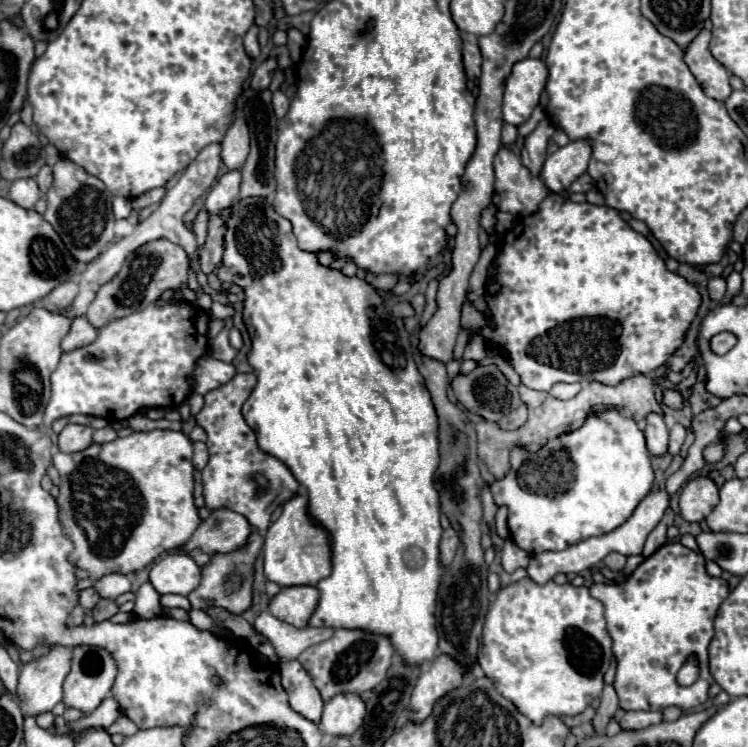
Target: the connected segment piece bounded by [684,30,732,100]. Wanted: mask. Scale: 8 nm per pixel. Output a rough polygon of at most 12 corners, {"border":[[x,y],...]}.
{"border":[[710,30],[684,50],[684,62],[710,98],[726,100],[730,74],[712,58]]}

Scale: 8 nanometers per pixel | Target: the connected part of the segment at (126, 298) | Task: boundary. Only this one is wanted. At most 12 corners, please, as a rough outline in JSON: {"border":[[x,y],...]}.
{"border":[[170,240],[134,250],[86,318],[94,328],[188,284],[188,254]]}

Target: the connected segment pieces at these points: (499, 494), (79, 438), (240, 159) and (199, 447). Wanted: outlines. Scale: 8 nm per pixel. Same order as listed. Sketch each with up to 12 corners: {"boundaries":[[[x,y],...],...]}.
{"boundaries":[[[616,408],[530,458],[496,506],[528,554],[618,528],[652,490],[644,432]],[[68,424],[60,432],[62,452],[80,452],[92,444],[92,428]],[[244,116],[226,130],[220,144],[224,164],[242,168],[250,148]],[[194,442],[196,470],[202,470],[208,462],[208,450],[204,442]]]}

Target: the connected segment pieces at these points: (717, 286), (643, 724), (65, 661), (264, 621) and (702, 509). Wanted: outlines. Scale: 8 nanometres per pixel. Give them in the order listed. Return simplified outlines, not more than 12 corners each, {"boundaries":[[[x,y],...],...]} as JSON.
{"boundaries":[[[724,278],[708,280],[708,296],[722,302],[726,294]],[[626,712],[622,730],[644,730],[662,722],[662,712]],[[54,646],[20,668],[24,716],[62,700],[72,648]],[[270,612],[254,628],[270,640],[282,662],[320,644],[334,628],[296,628]],[[708,476],[688,480],[680,512],[688,522],[704,520],[720,502]]]}

